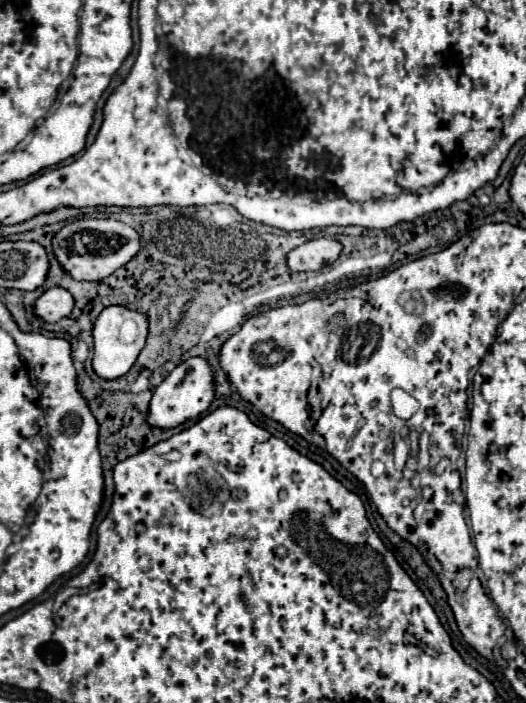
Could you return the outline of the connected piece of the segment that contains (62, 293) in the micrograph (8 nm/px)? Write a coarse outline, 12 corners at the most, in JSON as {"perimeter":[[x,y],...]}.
{"perimeter":[[54,286],[36,300],[44,322],[58,322],[74,310],[74,296]]}

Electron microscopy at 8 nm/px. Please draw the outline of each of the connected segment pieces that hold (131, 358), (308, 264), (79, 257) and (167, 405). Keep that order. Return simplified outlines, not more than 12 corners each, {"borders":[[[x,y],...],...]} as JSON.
{"borders":[[[108,306],[94,322],[100,378],[120,378],[148,336],[148,316]],[[316,238],[288,254],[296,272],[320,270],[342,254],[334,238]],[[76,220],[52,240],[76,280],[100,282],[140,252],[120,220]],[[206,358],[178,364],[156,388],[148,422],[172,428],[214,400]]]}

